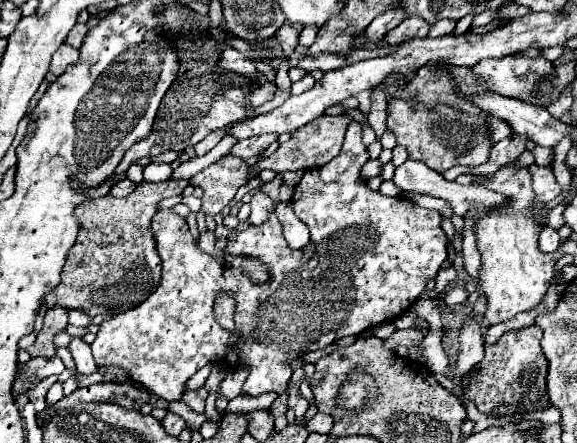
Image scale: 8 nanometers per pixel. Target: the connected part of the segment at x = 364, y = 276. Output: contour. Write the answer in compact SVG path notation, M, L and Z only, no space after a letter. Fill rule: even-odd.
M351 120L341 154L321 168L307 170L295 186L291 206L297 218L305 222L311 232L309 244L299 252L289 248L275 214L269 214L269 220L259 226L249 226L243 232L227 236L223 254L251 254L259 256L261 260L267 258L267 262L271 262L269 280L263 286L255 286L237 268L225 270L223 262L197 248L197 242L189 232L185 218L171 210L159 210L151 220L151 232L155 238L155 248L163 262L161 284L139 306L101 322L97 338L91 344L95 364L123 368L135 384L169 402L179 400L185 390L185 382L209 362L223 362L229 368L245 368L249 376L243 384L243 394L283 394L293 374L293 368L289 364L291 360L297 360L307 352L321 350L335 338L357 336L371 326L397 318L417 300L425 284L437 276L437 270L445 260L453 264L455 228L451 220L443 218L437 210L425 210L411 204L409 200L389 198L379 191L369 190L365 182L359 180L361 166L367 160L369 152L361 142L361 124ZM219 290L229 290L235 294L237 310L233 332L221 328L213 318L213 296Z

